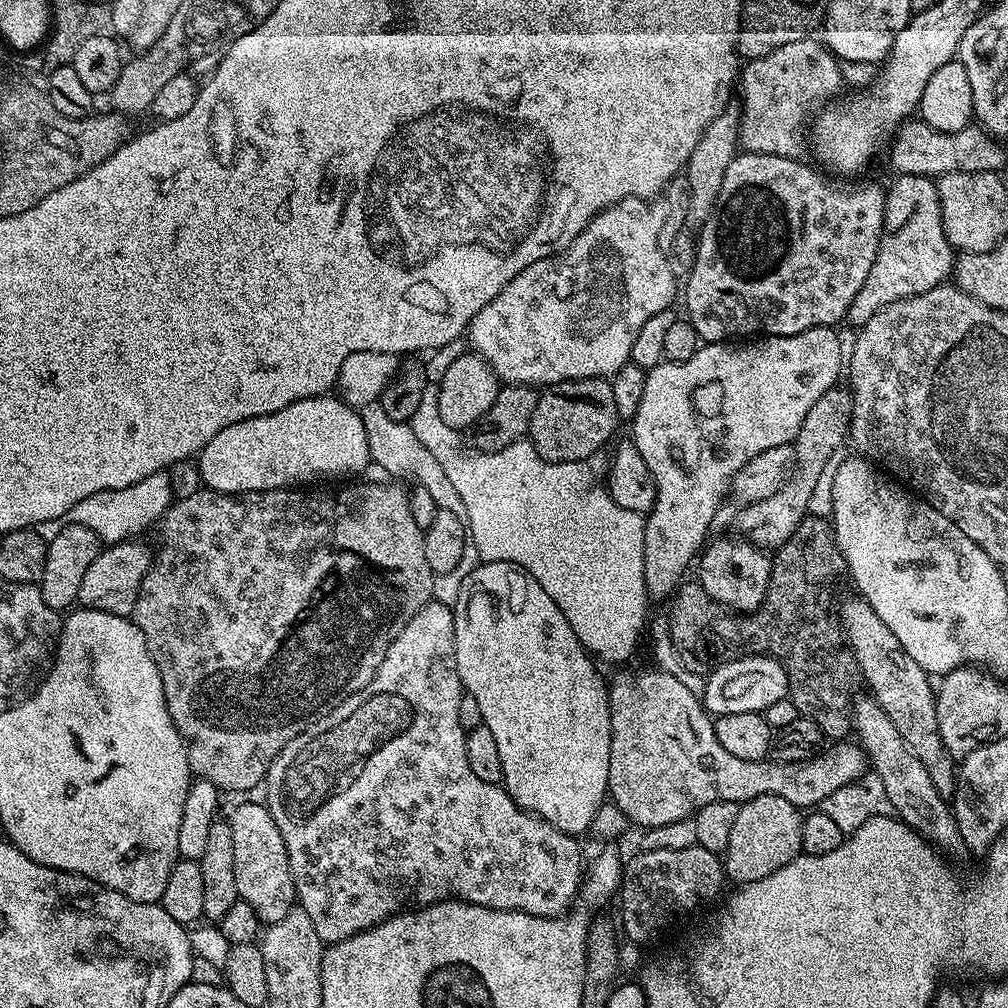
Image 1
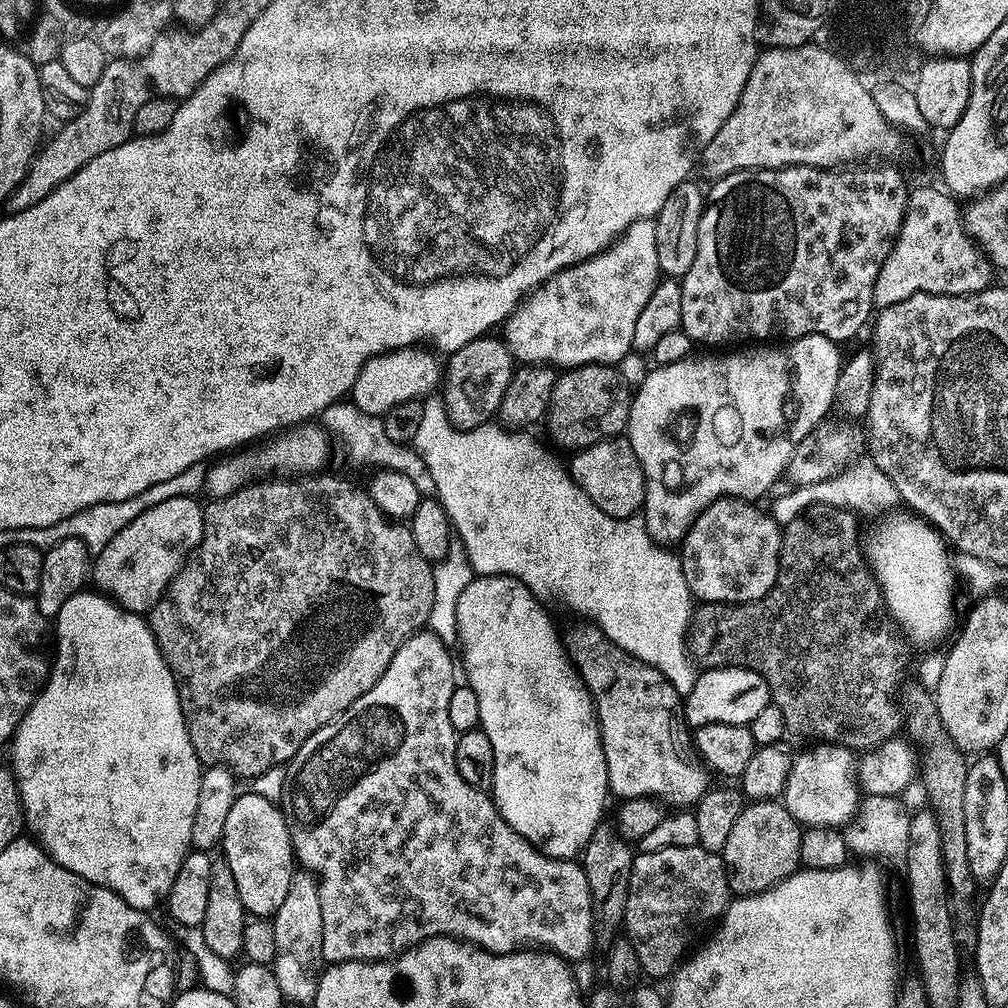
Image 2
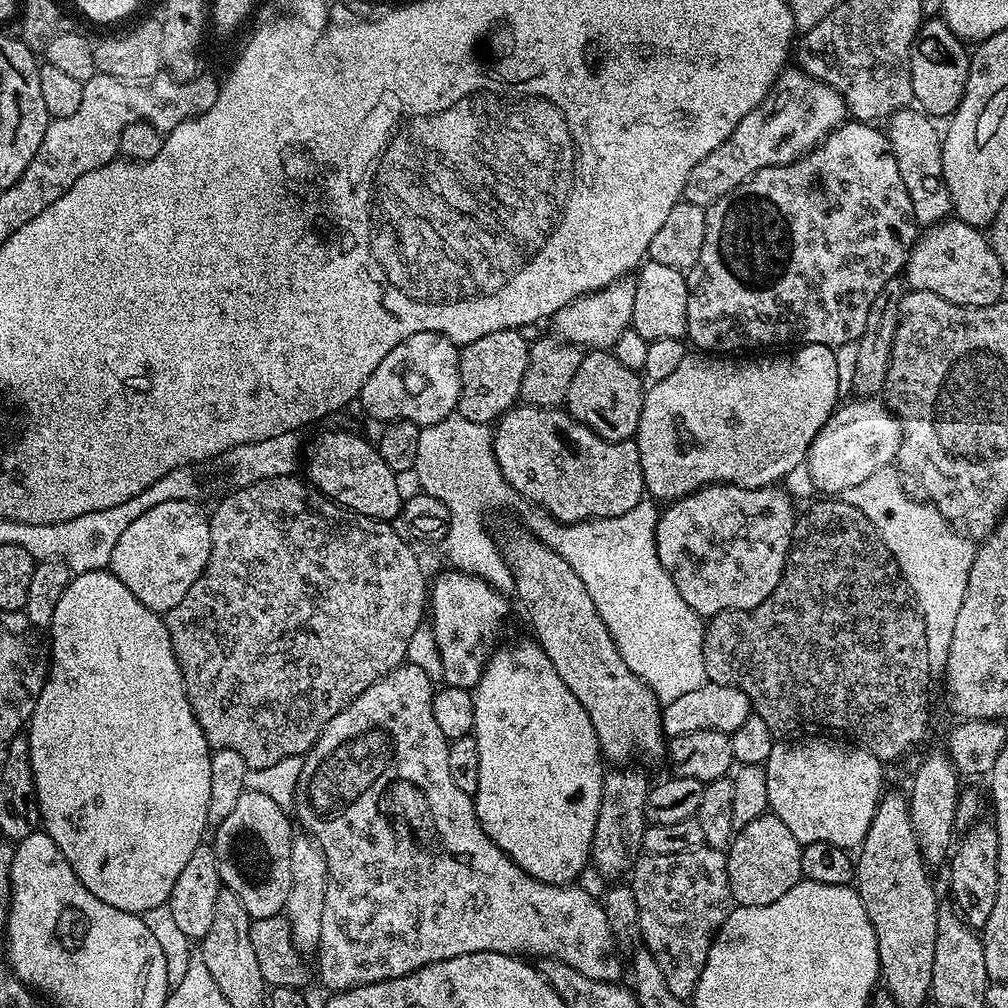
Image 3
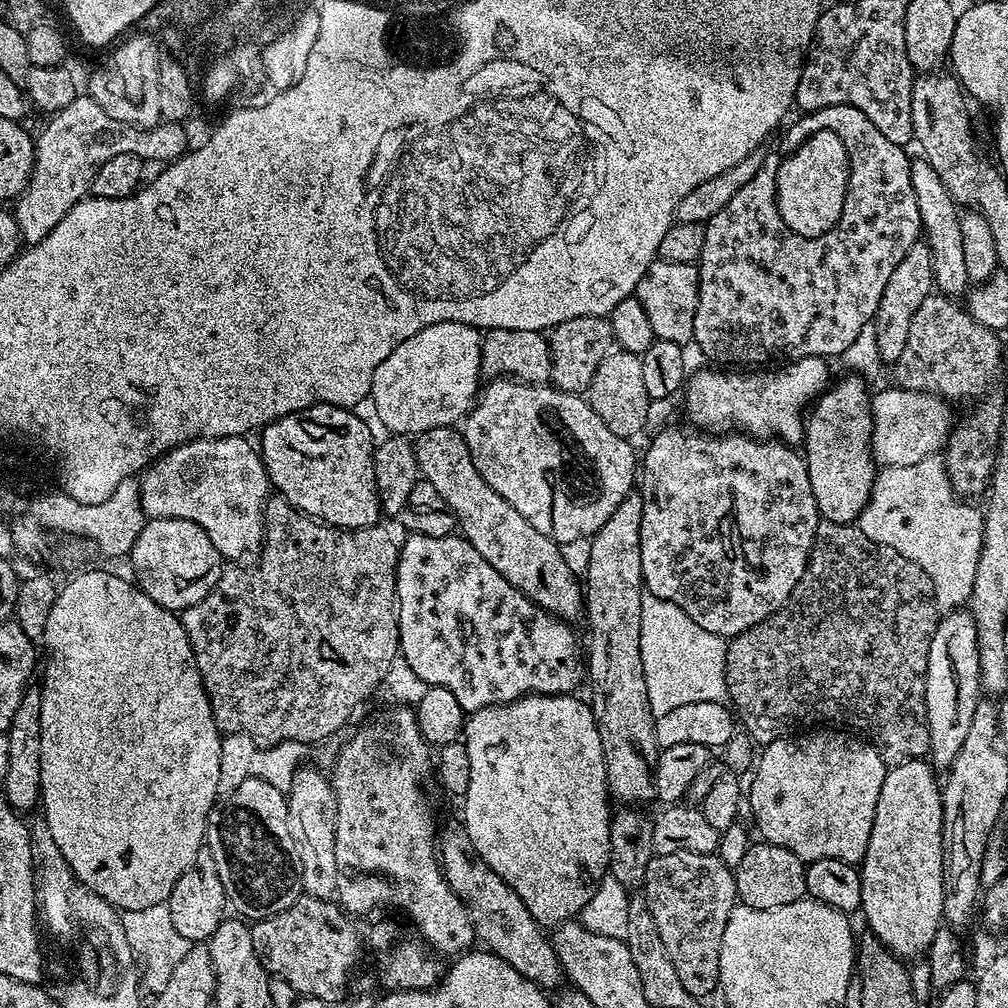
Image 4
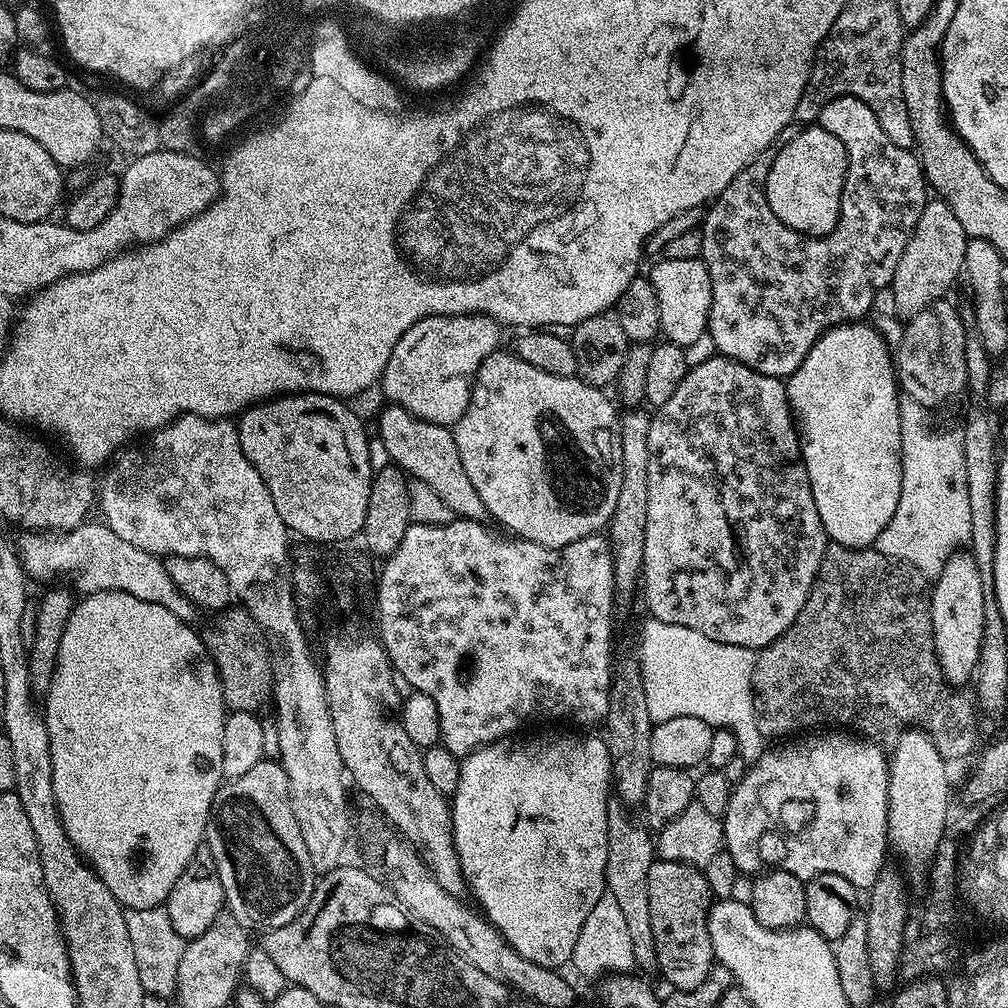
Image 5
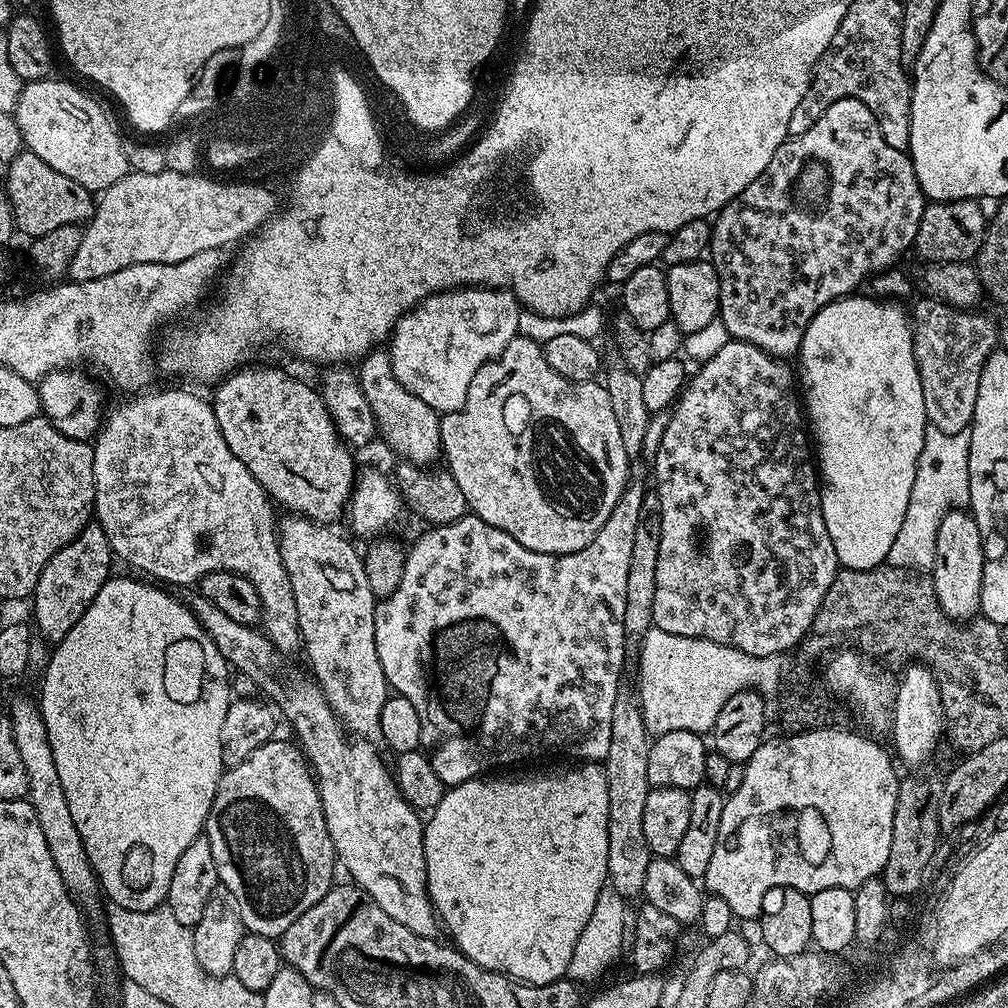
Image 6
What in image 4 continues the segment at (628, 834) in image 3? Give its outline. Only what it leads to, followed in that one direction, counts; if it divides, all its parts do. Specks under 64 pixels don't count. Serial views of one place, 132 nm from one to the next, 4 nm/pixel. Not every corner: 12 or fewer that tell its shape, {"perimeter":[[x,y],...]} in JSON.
{"perimeter":[[642,506],[587,541],[586,680],[608,795],[656,800]]}

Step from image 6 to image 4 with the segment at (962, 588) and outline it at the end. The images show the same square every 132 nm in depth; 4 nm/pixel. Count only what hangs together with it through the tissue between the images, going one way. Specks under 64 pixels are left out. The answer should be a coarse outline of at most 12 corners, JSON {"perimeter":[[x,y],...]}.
{"perimeter":[[971,611],[928,647],[928,756],[948,770],[982,701]]}

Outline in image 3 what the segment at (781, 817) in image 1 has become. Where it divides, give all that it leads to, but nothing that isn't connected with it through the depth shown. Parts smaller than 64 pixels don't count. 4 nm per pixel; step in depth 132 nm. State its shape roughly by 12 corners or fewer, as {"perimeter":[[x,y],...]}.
{"perimeter":[[777,816],[726,849],[733,905],[770,906],[800,883],[802,845]]}

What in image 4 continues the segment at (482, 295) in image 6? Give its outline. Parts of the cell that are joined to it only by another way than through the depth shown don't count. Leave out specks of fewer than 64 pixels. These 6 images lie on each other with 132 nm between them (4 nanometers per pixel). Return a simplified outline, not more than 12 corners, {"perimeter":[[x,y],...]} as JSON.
{"perimeter":[[418,330],[374,370],[370,405],[415,438],[463,421],[482,332]]}

